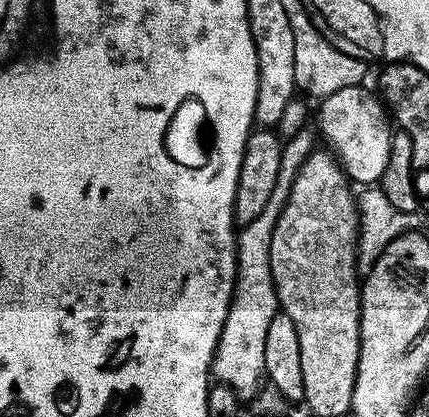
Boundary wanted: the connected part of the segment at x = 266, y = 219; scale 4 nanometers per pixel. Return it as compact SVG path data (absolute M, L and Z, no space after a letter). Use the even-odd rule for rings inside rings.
M304 129L301 133L297 133L297 137L283 143L281 169L277 173L277 185L273 189L273 197L269 197L269 205L265 205L261 217L242 224L237 235L239 272L235 278L235 296L231 298L231 308L225 317L221 337L217 341L217 349L211 362L211 374L218 382L233 388L236 395L243 401L253 398L258 393L259 386L264 386L267 374L265 336L273 317L281 311L269 265L269 245L273 237L275 222L279 220L279 214L287 204L291 186L295 178L299 176L301 165L306 161L307 156L316 150L316 147L317 135L311 129Z

